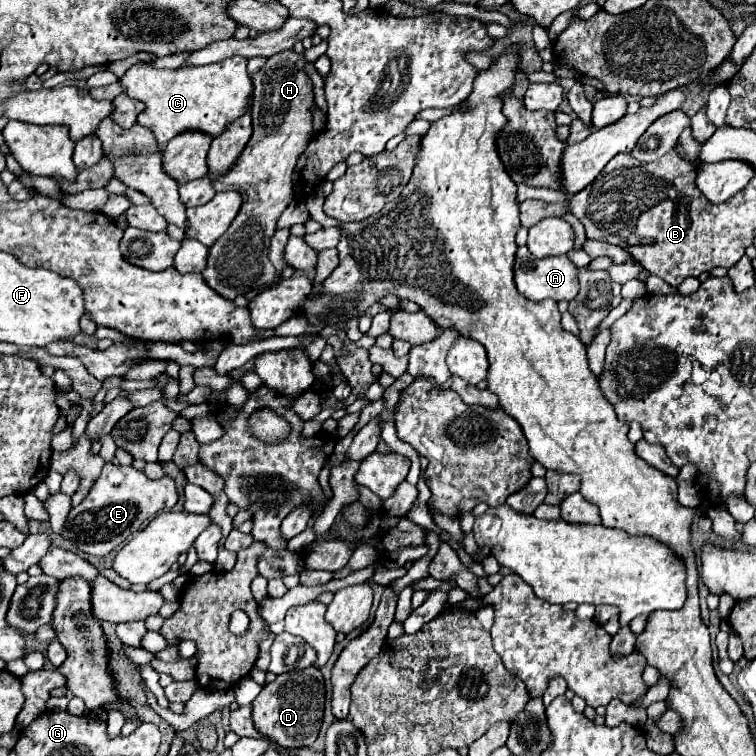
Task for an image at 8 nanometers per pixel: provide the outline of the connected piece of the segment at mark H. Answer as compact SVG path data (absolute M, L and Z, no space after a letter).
M282 51L280 55L272 55L268 63L252 77L254 83L254 107L252 107L252 137L242 149L238 161L228 169L226 175L220 175L220 179L212 179L214 189L218 189L218 183L228 184L224 189L234 189L240 191L244 197L242 209L228 227L228 231L210 247L208 253L208 267L204 269L202 277L206 283L220 293L226 299L234 299L236 295L246 295L250 289L256 289L260 285L266 285L276 279L276 269L268 261L268 247L270 239L276 231L276 221L284 213L284 209L292 201L292 167L296 165L296 159L300 151L304 151L308 139L314 137L312 129L312 115L310 115L310 105L314 103L312 99L312 81L304 73L304 55L294 53L294 51Z

